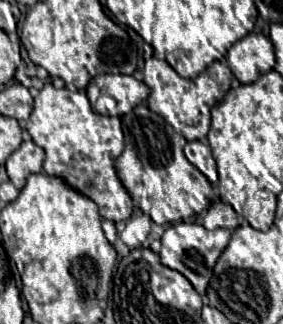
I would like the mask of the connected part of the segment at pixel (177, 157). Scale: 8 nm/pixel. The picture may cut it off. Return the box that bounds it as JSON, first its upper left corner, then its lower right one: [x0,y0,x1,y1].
[115,105,213,225]

